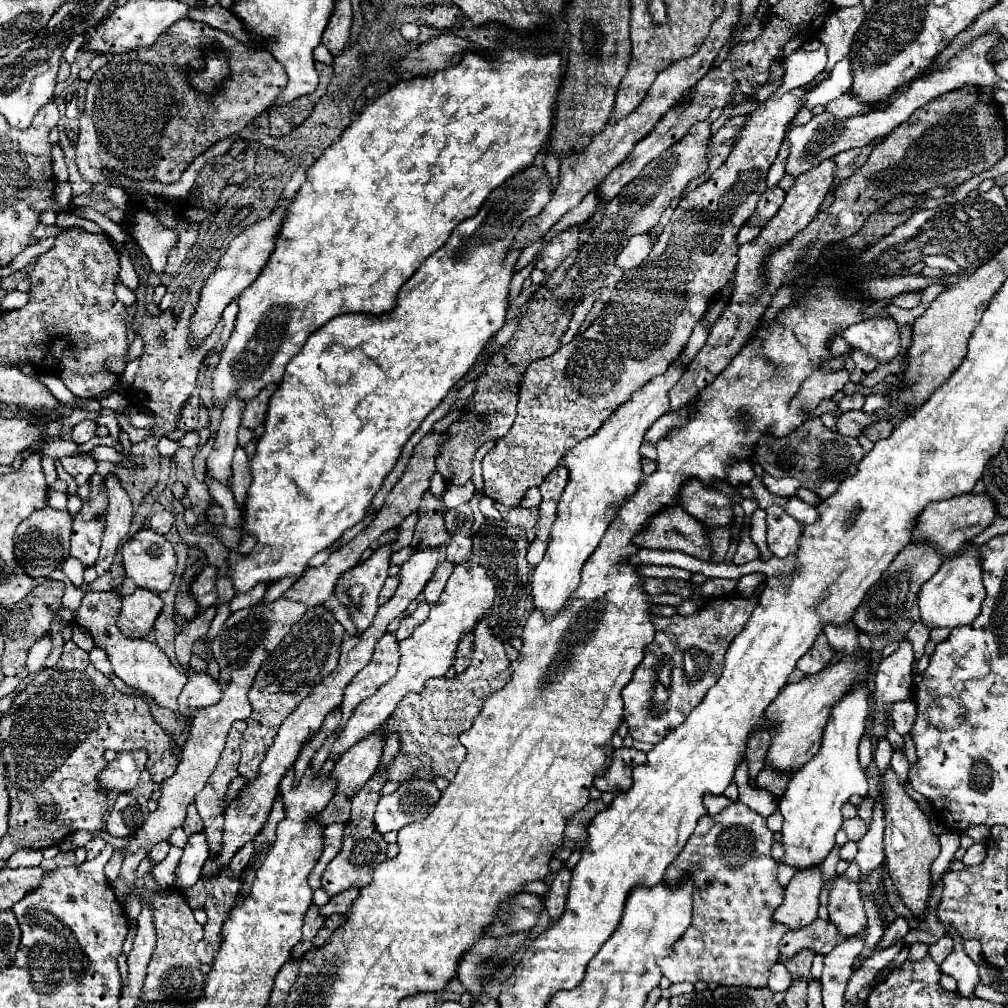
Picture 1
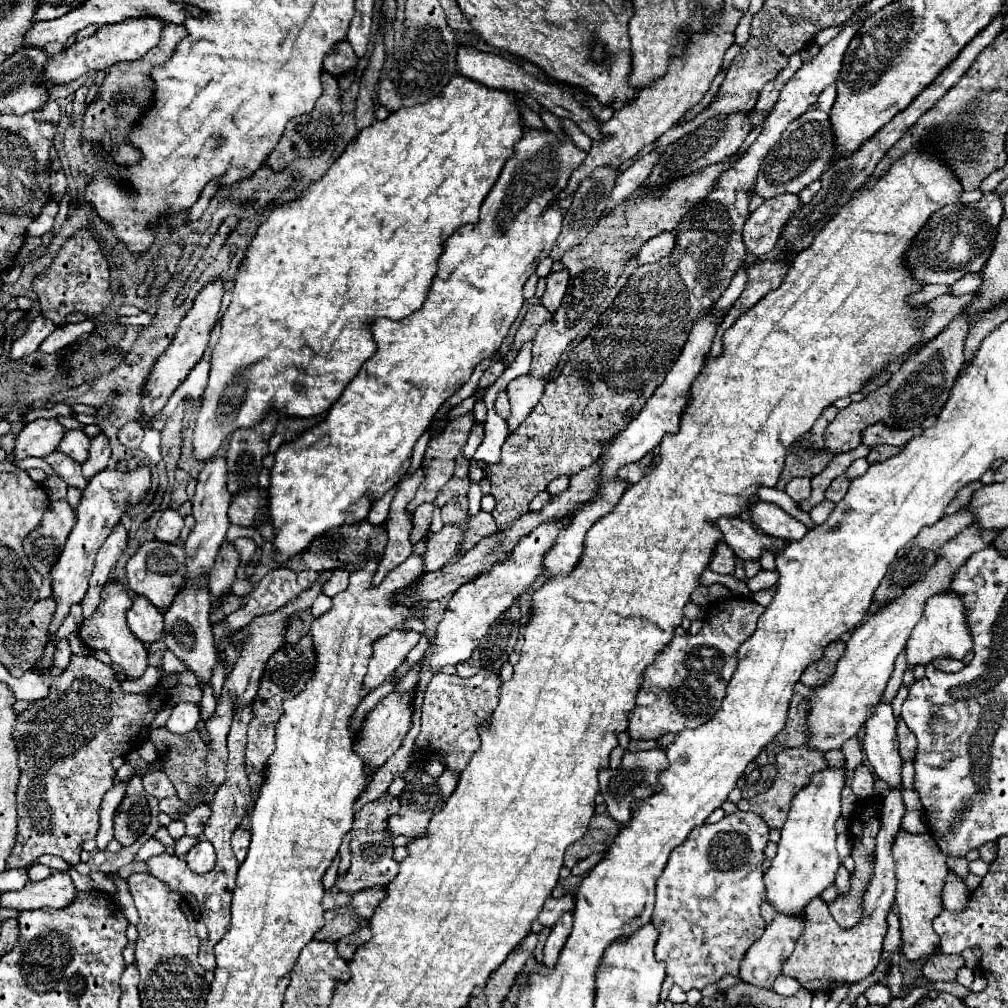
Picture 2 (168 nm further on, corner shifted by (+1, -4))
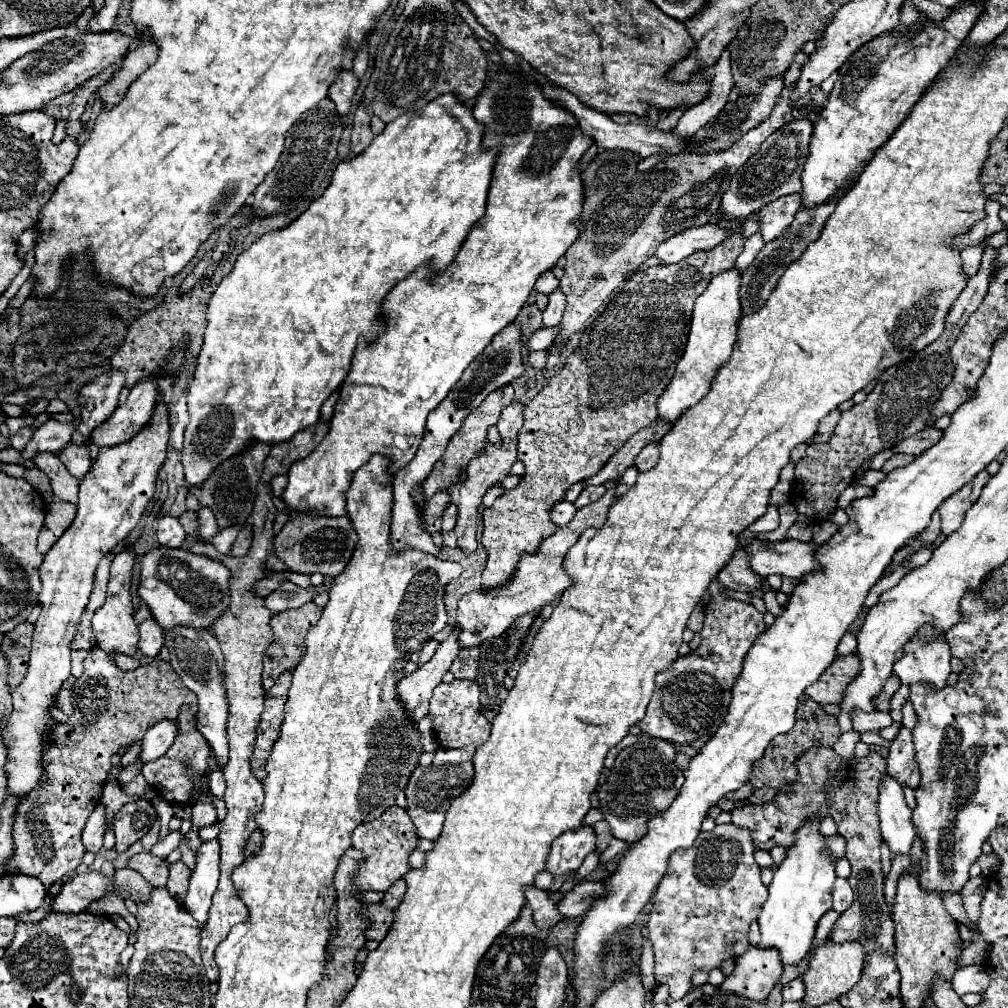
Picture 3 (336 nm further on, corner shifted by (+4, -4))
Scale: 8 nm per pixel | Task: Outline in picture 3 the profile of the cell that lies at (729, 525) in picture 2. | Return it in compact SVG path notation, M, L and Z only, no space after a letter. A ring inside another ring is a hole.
M753 539L749 547L745 547L753 569L761 575L781 575L795 579L805 577L805 573L813 573L821 569L817 565L817 559L813 557L813 549L817 549L813 543L803 541L779 541L779 543L763 543L759 539Z

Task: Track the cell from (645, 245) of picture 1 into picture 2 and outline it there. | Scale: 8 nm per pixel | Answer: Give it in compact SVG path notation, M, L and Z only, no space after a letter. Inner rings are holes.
M660 233L652 239L648 239L642 247L640 247L640 253L636 253L636 261L638 265L642 263L654 263L666 255L672 253L672 247L674 247L674 235L672 233Z

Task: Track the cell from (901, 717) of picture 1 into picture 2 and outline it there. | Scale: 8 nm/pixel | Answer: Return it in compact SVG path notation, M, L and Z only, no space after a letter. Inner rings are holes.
M898 719L898 751L902 755L902 759L914 759L916 753L916 737L914 733L908 729L908 725L904 725L904 719Z

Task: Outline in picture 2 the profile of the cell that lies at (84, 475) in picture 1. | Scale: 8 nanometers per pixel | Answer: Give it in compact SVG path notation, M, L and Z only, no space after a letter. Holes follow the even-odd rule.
M100 433L98 437L92 439L90 453L88 453L88 461L84 461L84 465L82 465L84 479L90 479L96 473L104 471L108 467L108 459L110 459L110 445L108 445L106 435Z

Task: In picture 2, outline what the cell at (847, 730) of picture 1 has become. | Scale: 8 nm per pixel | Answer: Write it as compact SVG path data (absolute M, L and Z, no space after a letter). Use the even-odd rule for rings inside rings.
M826 767L812 775L810 783L794 795L788 819L782 827L782 837L778 841L778 853L772 859L770 869L764 875L768 889L766 901L776 907L776 911L786 915L800 915L810 899L822 895L822 891L834 881L836 869L840 865L836 853L836 831L834 825L840 817L840 795L846 785L844 767Z

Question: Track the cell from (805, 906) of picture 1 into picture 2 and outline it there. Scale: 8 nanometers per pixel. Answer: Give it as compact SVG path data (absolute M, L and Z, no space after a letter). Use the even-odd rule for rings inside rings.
M776 913L772 923L768 923L764 935L748 949L742 965L740 965L740 979L746 983L752 983L756 987L770 989L774 979L782 973L782 961L794 951L794 945L804 931L804 917L784 917L782 913Z

